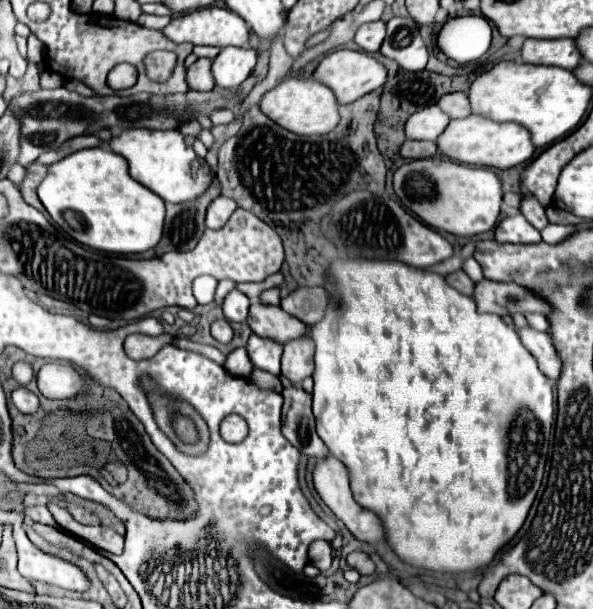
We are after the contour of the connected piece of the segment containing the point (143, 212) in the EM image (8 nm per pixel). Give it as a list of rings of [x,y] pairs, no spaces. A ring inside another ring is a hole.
[[[86,148],[48,166],[48,174],[38,186],[38,198],[64,232],[90,248],[116,254],[140,254],[160,242],[164,200],[146,186],[138,184],[128,174],[126,158],[112,152],[110,148]],[[66,210],[76,212],[86,228],[70,228],[62,216]]]

